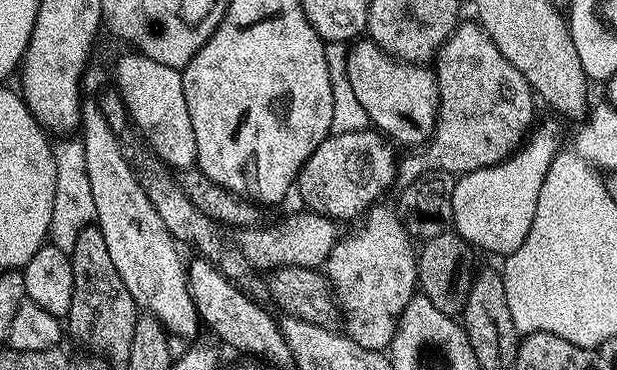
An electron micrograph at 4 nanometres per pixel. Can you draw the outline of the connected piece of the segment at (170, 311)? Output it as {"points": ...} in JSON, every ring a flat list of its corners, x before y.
{"points":[[86,99,82,102,80,140,84,147,84,163,88,167,88,179,92,183,92,199,96,203,96,224,104,235,104,243,108,247,112,264,116,266,116,271,120,271,120,279,124,279,124,287,128,287,128,295,132,295,139,310,160,319,162,326,171,334,194,339,198,327,200,329,200,318,188,287,187,262,185,260,182,262,182,257,178,254,179,242,175,241,168,227,164,227,164,219,160,219,156,207,152,207,152,199,148,199,144,187,138,181,135,166,126,158,126,153,118,142,121,141,119,134,112,131,97,100]]}

